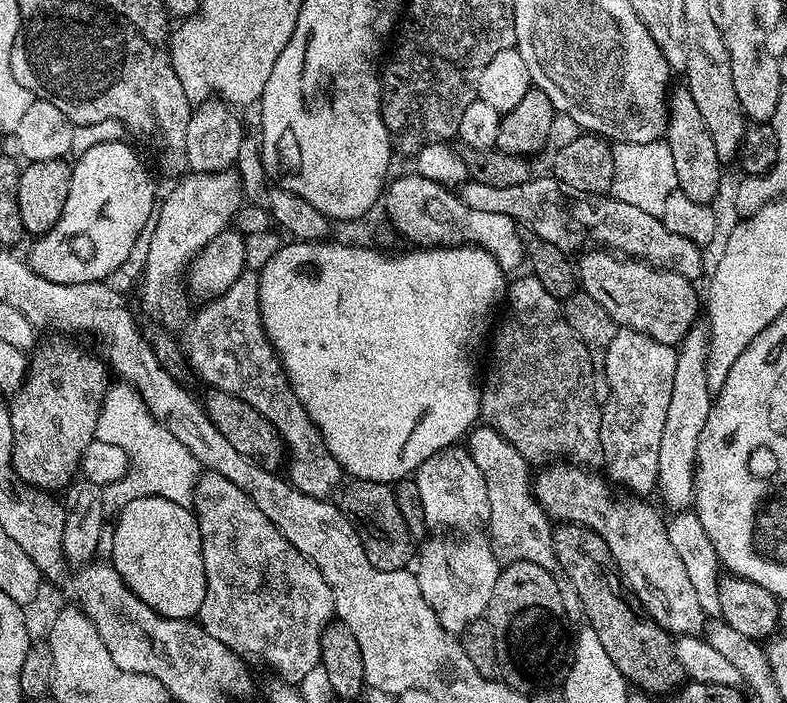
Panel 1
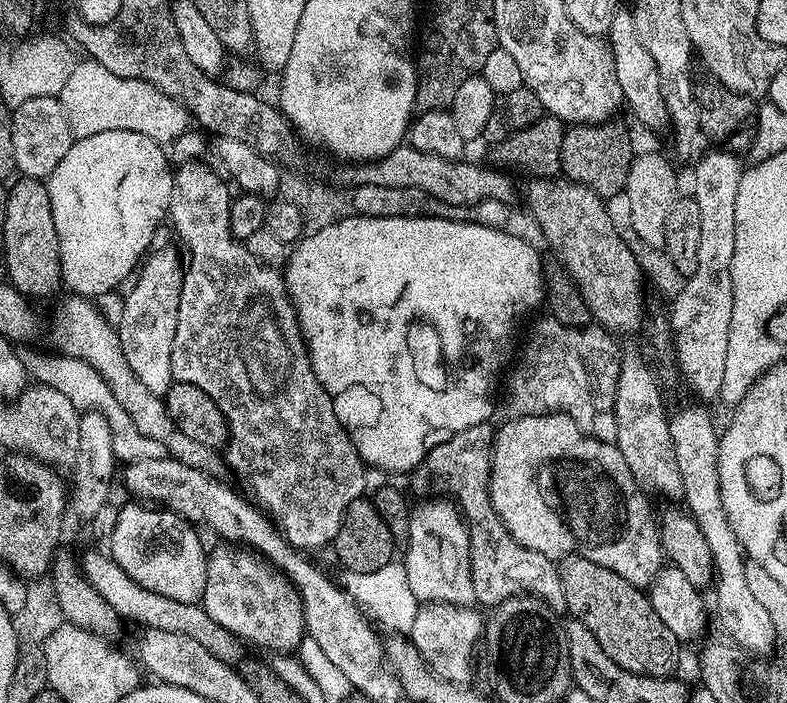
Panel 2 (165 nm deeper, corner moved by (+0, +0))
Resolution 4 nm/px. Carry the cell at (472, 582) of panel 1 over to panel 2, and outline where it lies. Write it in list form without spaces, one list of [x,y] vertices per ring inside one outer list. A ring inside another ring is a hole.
[[[430,602],[419,605],[408,633],[412,644],[423,654],[424,661],[436,676],[452,684],[466,686],[471,683],[470,662],[475,644],[483,633],[484,618],[473,607],[444,602]]]

